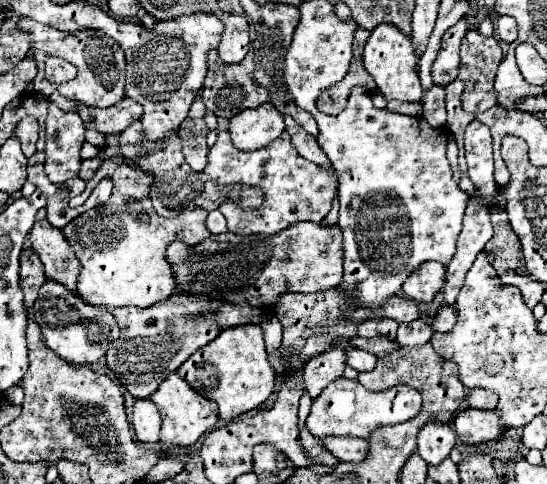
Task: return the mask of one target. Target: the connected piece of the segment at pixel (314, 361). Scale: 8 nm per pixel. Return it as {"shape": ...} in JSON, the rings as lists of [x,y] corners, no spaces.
{"shape":[[[334,347],[330,353],[324,353],[322,357],[312,357],[302,371],[302,379],[306,381],[308,395],[316,399],[328,383],[342,377],[344,367],[346,367],[344,347]]]}

